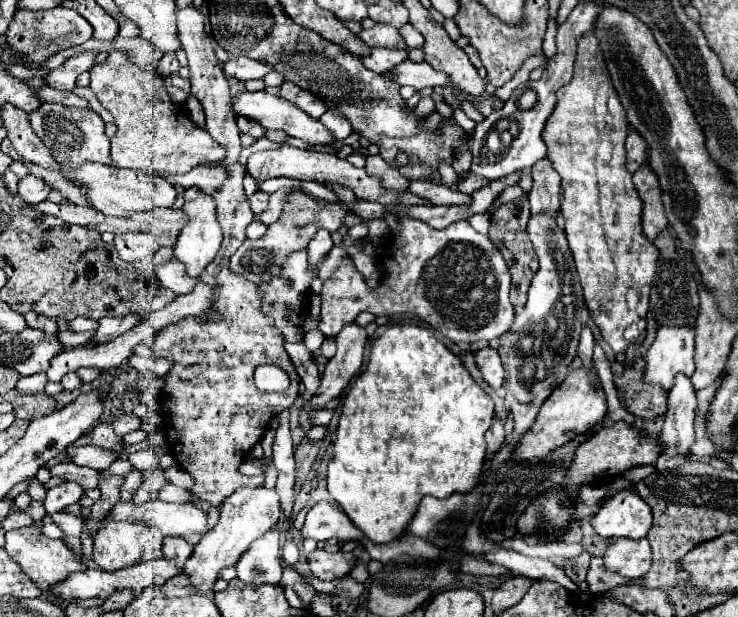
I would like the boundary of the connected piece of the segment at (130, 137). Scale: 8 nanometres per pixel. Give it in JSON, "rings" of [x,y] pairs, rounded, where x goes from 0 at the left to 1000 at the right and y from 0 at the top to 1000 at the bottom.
{"rings":[[[154,81],[144,104],[122,113],[122,143],[157,194],[152,259],[160,272],[195,276],[201,282],[252,282],[274,263],[298,263],[306,246],[290,233],[287,220],[263,204],[244,169],[236,169],[222,146],[222,130],[184,110],[165,84]]]}

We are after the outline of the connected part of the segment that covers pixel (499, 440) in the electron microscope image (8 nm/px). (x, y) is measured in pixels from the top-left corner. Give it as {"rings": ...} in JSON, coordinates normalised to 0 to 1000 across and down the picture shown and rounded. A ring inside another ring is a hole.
{"rings":[[[669,681],[667,694],[659,700],[659,716],[661,716],[661,739],[659,739],[659,746],[664,746],[664,739],[672,739],[672,733],[683,720],[683,684]]]}

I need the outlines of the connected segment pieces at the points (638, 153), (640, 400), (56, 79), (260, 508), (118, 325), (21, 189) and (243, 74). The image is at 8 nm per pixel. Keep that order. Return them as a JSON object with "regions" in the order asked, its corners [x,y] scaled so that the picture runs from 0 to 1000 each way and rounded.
{"regions":[[[[859,211],[848,224],[848,256],[851,256],[848,272],[851,272],[854,282],[859,276],[864,276],[878,256],[878,240],[873,233],[873,224],[864,214],[859,214]]],[[[862,580],[840,613],[832,613],[843,658],[867,681],[886,681],[889,674],[902,671],[905,645],[892,626],[878,626],[870,619],[873,609],[873,580]]],[[[111,84],[106,91],[92,94],[81,110],[68,113],[68,120],[62,123],[65,136],[79,146],[100,146],[100,130],[111,117],[117,117],[127,107],[127,94],[130,94],[130,84]]],[[[325,791],[306,810],[298,823],[298,843],[287,862],[282,862],[271,882],[263,888],[260,901],[249,914],[249,927],[257,930],[260,947],[266,950],[268,963],[274,966],[287,966],[287,950],[295,940],[295,930],[306,917],[317,917],[320,908],[328,901],[328,895],[350,875],[358,862],[363,862],[374,846],[382,840],[379,814],[374,794],[360,794],[360,791]]],[[[182,509],[157,512],[157,515],[138,515],[138,519],[133,519],[136,528],[133,528],[130,541],[127,541],[127,554],[138,558],[138,554],[157,551],[163,541],[182,532],[190,519],[192,519],[192,512],[182,512]]],[[[38,282],[38,285],[33,285],[33,288],[24,292],[24,314],[38,331],[60,327],[62,318],[65,318],[65,311],[68,311],[68,301],[57,288],[49,288],[49,285]]],[[[314,91],[306,104],[301,104],[301,113],[320,126],[320,130],[355,130],[363,117],[369,117],[366,104],[352,100],[352,97],[341,97],[341,94],[331,94],[331,91]]]]}

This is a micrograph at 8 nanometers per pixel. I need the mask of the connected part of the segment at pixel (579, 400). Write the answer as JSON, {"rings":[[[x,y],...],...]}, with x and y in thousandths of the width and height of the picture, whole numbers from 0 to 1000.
{"rings":[[[772,600],[767,616],[745,639],[745,645],[734,655],[724,694],[707,707],[707,720],[702,720],[702,733],[696,733],[696,749],[713,746],[737,746],[751,726],[770,720],[783,703],[799,700],[808,687],[813,687],[821,674],[821,642],[816,632],[805,632],[799,622],[799,603],[794,600]]]}

